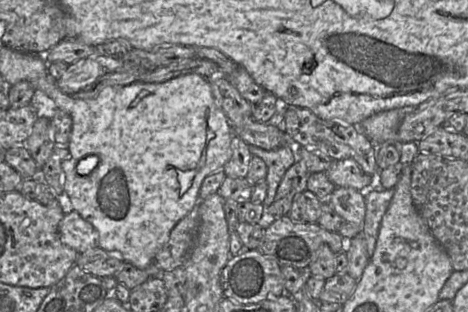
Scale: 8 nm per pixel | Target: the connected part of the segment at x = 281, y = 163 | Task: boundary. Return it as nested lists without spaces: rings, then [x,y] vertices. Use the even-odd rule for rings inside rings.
[[[288,142],[274,150],[264,150],[257,146],[249,145],[252,155],[260,157],[267,166],[265,182],[267,184],[267,195],[263,201],[264,213],[259,220],[260,226],[267,228],[270,225],[268,207],[273,203],[278,186],[286,171],[297,161],[296,147]]]

